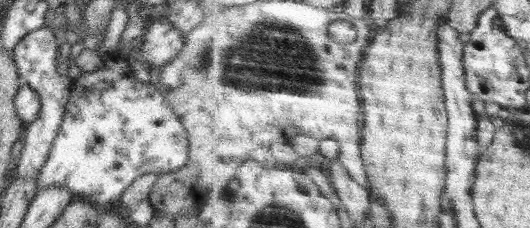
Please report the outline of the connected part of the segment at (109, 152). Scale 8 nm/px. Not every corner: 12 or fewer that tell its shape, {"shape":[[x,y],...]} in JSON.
{"shape":[[101,58],[36,181],[98,204],[187,163],[160,91]]}

